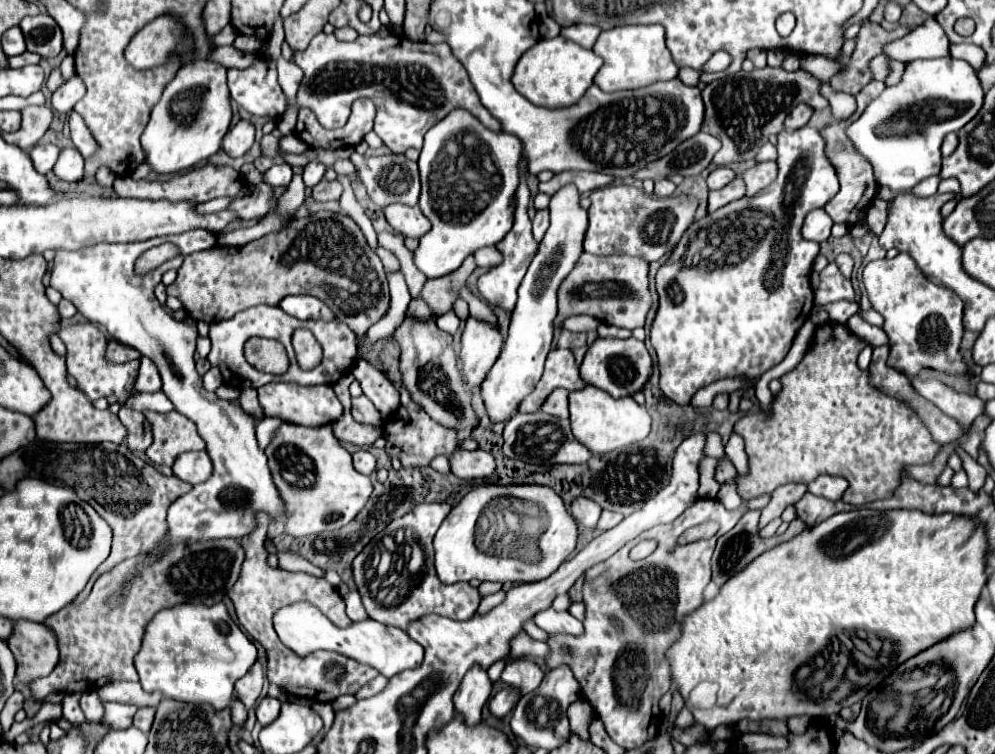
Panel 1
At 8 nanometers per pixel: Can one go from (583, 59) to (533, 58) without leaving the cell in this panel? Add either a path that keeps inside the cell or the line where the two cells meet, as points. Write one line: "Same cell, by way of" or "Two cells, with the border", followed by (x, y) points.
Same cell, by way of (558, 62)

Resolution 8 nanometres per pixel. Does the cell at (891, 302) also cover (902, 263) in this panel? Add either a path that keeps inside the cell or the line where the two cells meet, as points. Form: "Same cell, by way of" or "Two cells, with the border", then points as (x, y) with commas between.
Same cell, by way of (896, 283)

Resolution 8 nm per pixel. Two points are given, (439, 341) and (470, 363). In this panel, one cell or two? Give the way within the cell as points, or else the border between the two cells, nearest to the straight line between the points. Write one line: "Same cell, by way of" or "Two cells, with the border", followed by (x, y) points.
Two cells, with the border (458, 353), (460, 371), (464, 383), (466, 384), (466, 389), (470, 391)

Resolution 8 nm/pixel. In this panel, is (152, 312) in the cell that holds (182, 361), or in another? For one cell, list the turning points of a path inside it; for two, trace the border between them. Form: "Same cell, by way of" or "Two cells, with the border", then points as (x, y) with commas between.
Same cell, by way of (164, 337)

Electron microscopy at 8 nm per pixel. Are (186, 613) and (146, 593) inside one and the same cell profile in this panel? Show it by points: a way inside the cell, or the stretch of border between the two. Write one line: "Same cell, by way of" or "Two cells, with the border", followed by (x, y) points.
Two cells, with the border (139, 651), (146, 627), (148, 627), (149, 622), (153, 620), (157, 612), (184, 603), (204, 604), (210, 607), (222, 603)

